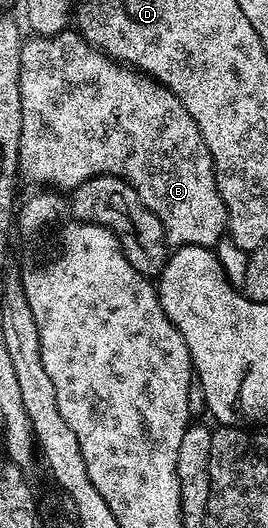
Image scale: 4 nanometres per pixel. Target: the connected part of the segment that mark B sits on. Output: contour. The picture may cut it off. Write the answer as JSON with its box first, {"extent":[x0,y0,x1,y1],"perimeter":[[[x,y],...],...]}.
{"extent":[18,29,227,249],"perimeter":[[[66,29],[60,31],[57,35],[42,35],[40,37],[29,37],[24,40],[22,45],[22,65],[19,70],[19,97],[22,99],[22,135],[18,147],[18,165],[20,167],[20,178],[25,179],[29,183],[37,183],[33,185],[40,185],[45,189],[60,189],[62,192],[72,192],[74,187],[78,187],[83,181],[87,181],[96,175],[117,175],[121,179],[126,179],[130,185],[135,189],[135,193],[139,193],[139,201],[143,201],[143,205],[147,205],[147,209],[151,209],[155,213],[155,217],[159,219],[163,229],[165,230],[165,242],[172,245],[174,248],[178,247],[207,247],[210,249],[216,248],[219,240],[223,238],[227,231],[227,213],[223,205],[223,197],[217,192],[217,182],[215,181],[215,173],[213,172],[213,158],[207,149],[207,145],[203,141],[203,137],[199,133],[199,129],[195,125],[195,121],[191,117],[191,113],[187,113],[187,109],[183,109],[183,105],[179,101],[179,97],[175,97],[175,93],[171,93],[166,87],[162,87],[156,79],[149,78],[148,75],[135,71],[131,67],[125,66],[123,63],[116,63],[115,60],[109,58],[104,51],[98,51],[92,43],[88,43],[80,33],[73,29]]]}

